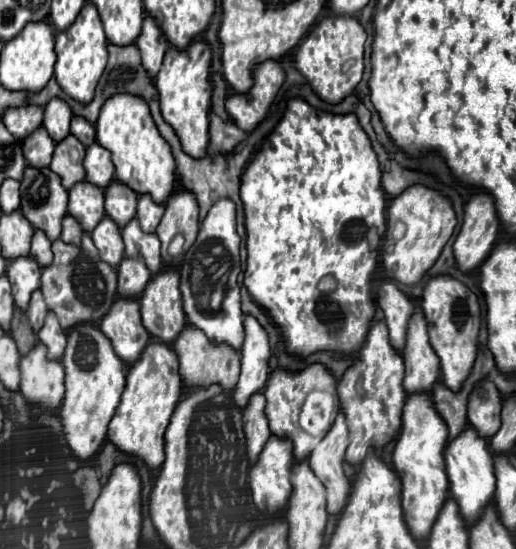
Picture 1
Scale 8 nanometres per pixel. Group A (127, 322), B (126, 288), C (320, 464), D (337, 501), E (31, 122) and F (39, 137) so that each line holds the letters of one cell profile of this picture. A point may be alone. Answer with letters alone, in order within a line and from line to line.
A
B
C D
E
F

